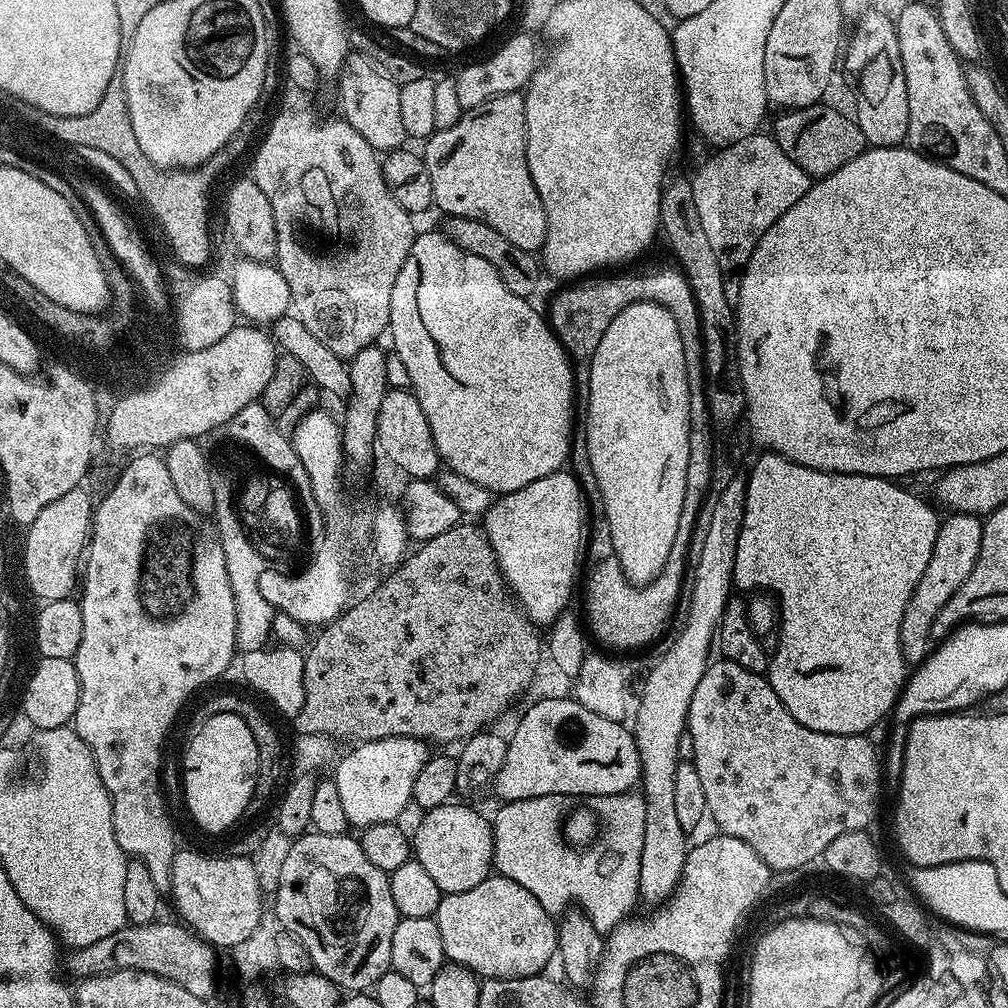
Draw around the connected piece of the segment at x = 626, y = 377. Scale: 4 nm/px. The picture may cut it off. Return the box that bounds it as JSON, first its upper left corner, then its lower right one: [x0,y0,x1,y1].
[587,308,688,580]

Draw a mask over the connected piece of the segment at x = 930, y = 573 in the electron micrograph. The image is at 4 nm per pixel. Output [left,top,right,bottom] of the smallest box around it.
[900,511,984,666]

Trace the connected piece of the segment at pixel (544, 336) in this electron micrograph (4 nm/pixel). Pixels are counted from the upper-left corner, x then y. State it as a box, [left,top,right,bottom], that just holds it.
[390,231,574,494]

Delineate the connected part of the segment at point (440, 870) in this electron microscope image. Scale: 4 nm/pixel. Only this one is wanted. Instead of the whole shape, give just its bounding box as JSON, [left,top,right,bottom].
[410,802,493,893]

